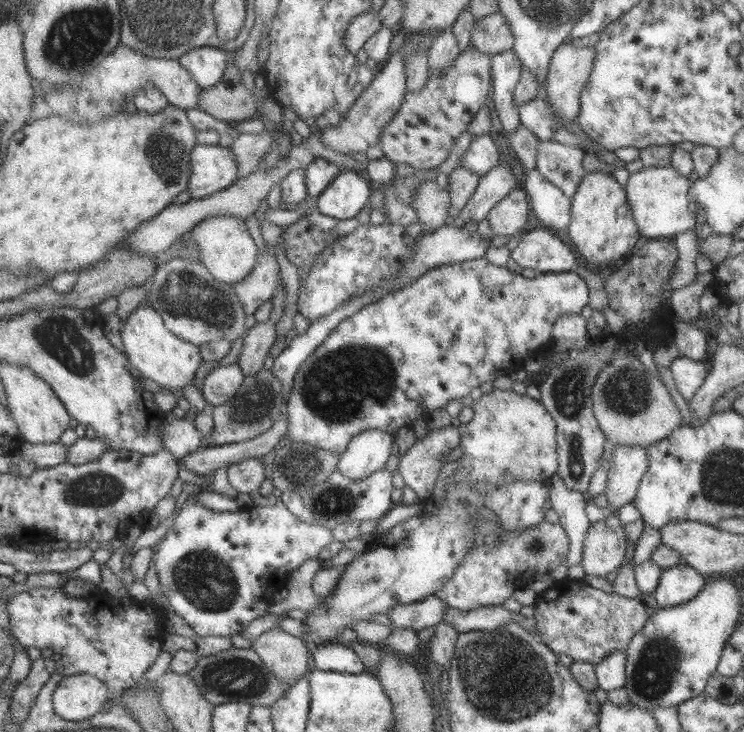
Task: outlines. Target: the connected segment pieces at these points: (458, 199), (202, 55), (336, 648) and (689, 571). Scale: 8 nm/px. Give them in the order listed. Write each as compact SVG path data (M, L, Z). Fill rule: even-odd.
M463 166L456 167L448 175L449 187L447 192L450 195L451 203L447 212L447 216L449 217L446 224L456 220L461 210L467 205L470 197L476 192L480 178L482 177Z
M199 47L190 50L179 59L180 64L203 88L216 86L226 70L229 53L213 47Z
M328 642L311 647L316 669L320 671L342 672L345 674L362 674L366 671L362 659L347 643Z
M682 563L663 569L653 593L659 607L673 607L693 600L704 587L702 574Z

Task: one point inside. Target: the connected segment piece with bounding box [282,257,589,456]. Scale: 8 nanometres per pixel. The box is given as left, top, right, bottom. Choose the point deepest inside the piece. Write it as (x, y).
(457, 326)

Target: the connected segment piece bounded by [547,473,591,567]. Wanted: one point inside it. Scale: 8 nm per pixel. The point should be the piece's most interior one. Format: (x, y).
(570, 505)

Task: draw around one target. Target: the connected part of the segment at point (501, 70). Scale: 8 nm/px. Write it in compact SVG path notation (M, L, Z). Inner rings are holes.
M514 50L491 56L492 90L495 110L503 124L503 130L512 134L521 124L519 108L513 103L513 96L521 77L523 65Z

